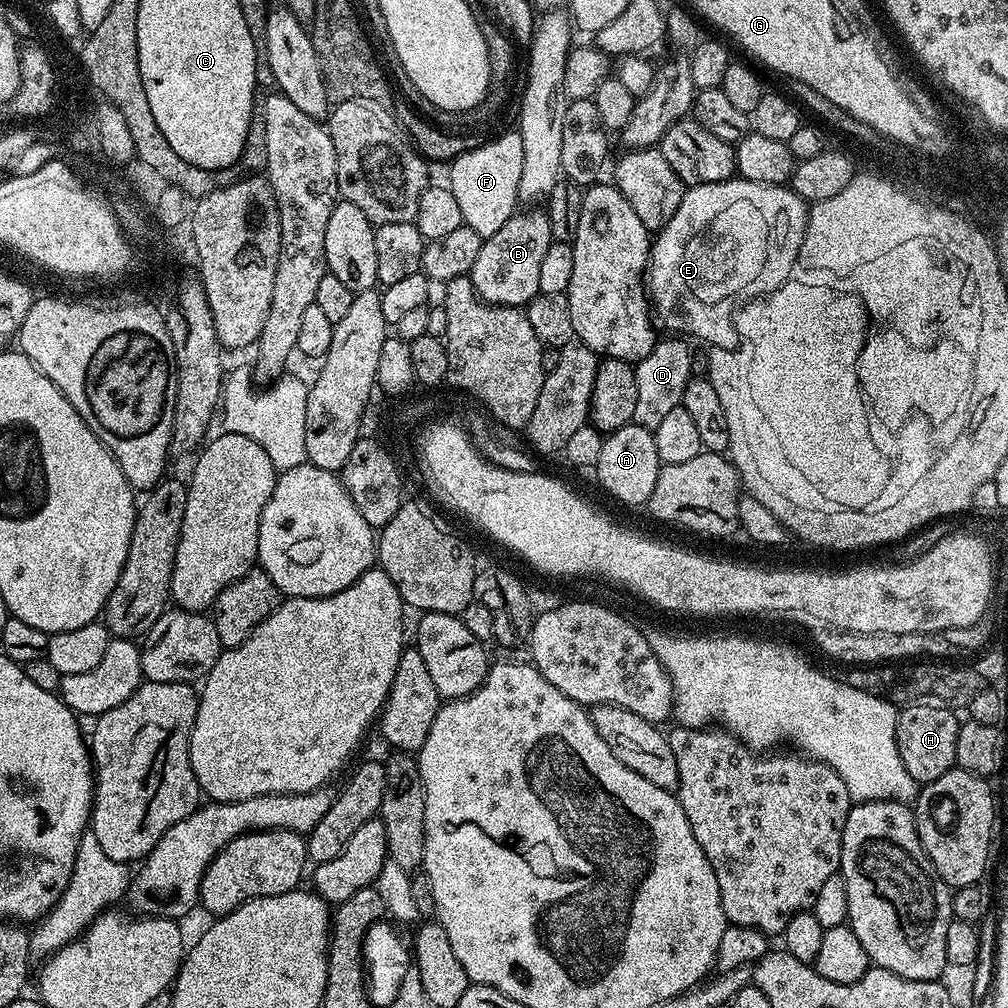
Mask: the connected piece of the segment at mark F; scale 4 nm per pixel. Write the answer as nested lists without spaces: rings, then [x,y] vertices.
[[[516,130],[504,132],[489,144],[469,147],[456,160],[451,161],[452,173],[446,180],[459,208],[463,225],[485,237],[495,234],[518,211],[519,179],[522,178],[522,138]]]

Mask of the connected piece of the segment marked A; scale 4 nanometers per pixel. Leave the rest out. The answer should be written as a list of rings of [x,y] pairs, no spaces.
[[[630,423],[604,436],[602,454],[598,454],[594,475],[614,499],[621,500],[624,504],[647,505],[654,490],[654,482],[658,482],[661,462],[652,434],[653,429]]]

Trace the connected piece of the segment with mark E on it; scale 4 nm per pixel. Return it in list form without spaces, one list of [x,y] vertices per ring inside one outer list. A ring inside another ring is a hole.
[[[733,178],[722,182],[691,185],[685,191],[678,210],[674,210],[668,225],[655,233],[650,244],[646,269],[646,291],[650,297],[650,307],[655,319],[661,325],[664,323],[672,331],[669,333],[683,334],[688,338],[697,336],[698,339],[705,340],[706,343],[713,344],[716,348],[732,348],[735,344],[739,345],[741,338],[736,332],[733,318],[714,316],[712,320],[710,316],[706,316],[710,312],[708,304],[712,302],[716,304],[718,296],[722,296],[720,286],[730,284],[730,278],[734,278],[732,272],[742,270],[742,268],[752,268],[754,264],[766,264],[770,270],[768,274],[772,278],[780,278],[782,282],[782,276],[774,276],[774,272],[778,274],[778,266],[774,270],[770,262],[772,258],[770,252],[774,252],[774,244],[780,244],[774,240],[786,240],[788,238],[786,230],[800,228],[805,232],[809,211],[809,205],[805,200],[797,192],[793,192],[791,187],[783,184],[763,184]]]

